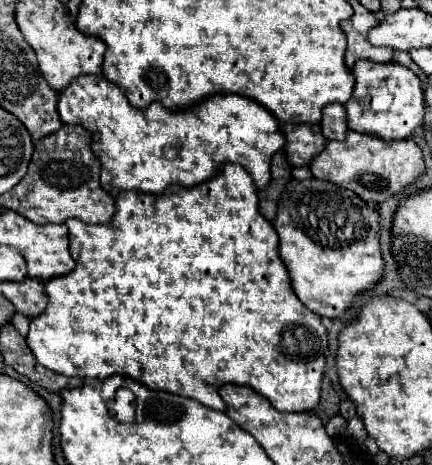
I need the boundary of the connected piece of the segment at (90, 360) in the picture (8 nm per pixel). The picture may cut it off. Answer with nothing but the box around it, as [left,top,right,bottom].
[26,164,328,412]

